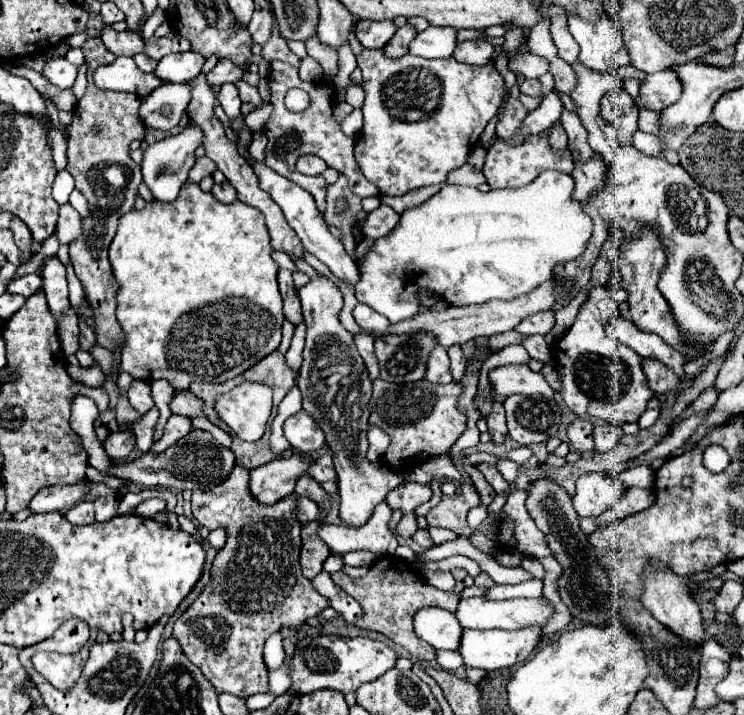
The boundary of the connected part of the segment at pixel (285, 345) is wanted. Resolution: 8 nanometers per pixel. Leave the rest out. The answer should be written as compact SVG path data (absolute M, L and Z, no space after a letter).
M285 319L285 321L283 321L283 339L281 339L281 345L279 345L279 349L281 349L283 353L289 349L289 343L291 343L293 331L295 331L295 325L293 325L289 319Z

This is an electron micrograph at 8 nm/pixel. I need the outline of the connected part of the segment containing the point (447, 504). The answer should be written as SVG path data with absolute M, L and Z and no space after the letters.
M467 483L461 487L463 487L463 495L461 497L443 495L443 501L427 513L427 521L429 521L429 525L445 527L461 537L469 537L475 531L467 525L467 513L469 513L469 509L481 505L481 497L475 491L475 487L471 487Z

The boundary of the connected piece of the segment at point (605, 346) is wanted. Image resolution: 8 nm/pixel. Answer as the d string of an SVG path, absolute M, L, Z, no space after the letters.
M593 287L585 303L579 307L579 313L569 331L559 341L555 341L553 353L557 359L555 369L559 371L563 383L561 395L567 407L581 417L593 415L607 423L623 425L637 421L655 393L647 385L641 357L605 333L605 327L617 315L615 311L617 305L609 287Z

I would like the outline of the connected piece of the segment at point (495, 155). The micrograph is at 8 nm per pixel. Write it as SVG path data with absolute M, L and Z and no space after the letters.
M509 99L507 101L507 109L503 113L503 117L497 123L497 141L487 149L485 155L485 165L483 165L483 173L487 177L487 183L491 185L491 189L497 187L521 187L531 183L533 179L537 179L543 171L561 171L571 175L573 173L573 157L569 149L553 149L549 143L549 137L541 137L541 135L531 135L527 139L523 139L519 145L511 145L511 137L515 137L519 133L521 123L527 117L527 107L521 101Z

